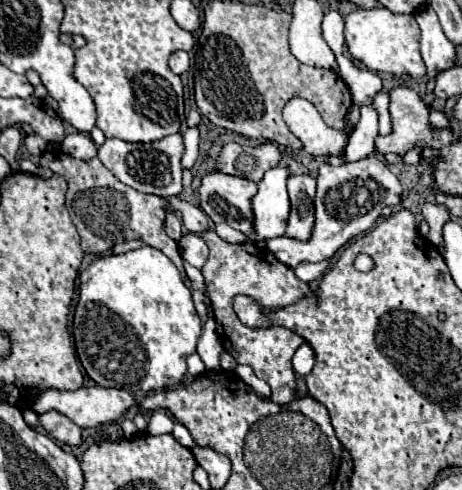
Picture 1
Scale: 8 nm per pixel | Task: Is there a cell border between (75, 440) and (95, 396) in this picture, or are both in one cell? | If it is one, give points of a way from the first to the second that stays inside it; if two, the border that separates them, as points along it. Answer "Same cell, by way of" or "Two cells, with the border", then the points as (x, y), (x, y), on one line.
Two cells, with the border (39, 414), (57, 411), (68, 417), (72, 423), (75, 423), (83, 430)

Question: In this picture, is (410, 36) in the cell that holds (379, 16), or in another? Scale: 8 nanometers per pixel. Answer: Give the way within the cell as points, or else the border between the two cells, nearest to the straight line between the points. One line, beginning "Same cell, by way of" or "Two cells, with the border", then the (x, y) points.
Same cell, by way of (405, 36)

